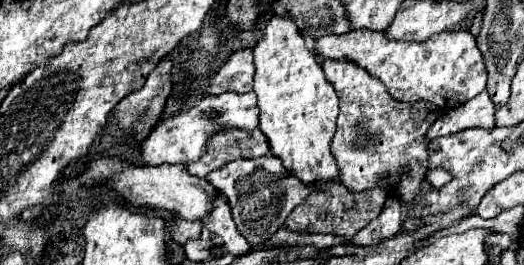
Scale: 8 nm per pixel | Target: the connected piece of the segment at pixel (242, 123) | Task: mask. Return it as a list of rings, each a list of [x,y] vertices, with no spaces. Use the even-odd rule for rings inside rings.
[[[221,93],[221,95],[209,95],[201,99],[195,107],[189,111],[171,117],[163,123],[159,123],[149,137],[143,143],[143,161],[147,165],[163,165],[163,163],[193,163],[205,155],[209,139],[223,129],[237,127],[243,131],[253,131],[257,129],[259,123],[259,111],[257,111],[257,99],[251,93]]]

